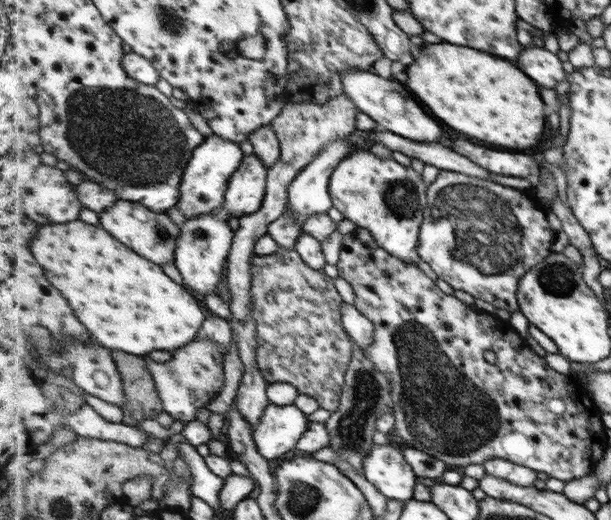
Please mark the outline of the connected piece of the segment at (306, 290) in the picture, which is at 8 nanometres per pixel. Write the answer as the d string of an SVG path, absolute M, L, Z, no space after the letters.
M282 245L273 255L252 257L252 316L257 324L258 365L268 384L291 383L300 394L313 397L324 410L337 412L348 375L353 341L344 326L342 303L335 281L325 271L313 269L296 249Z

